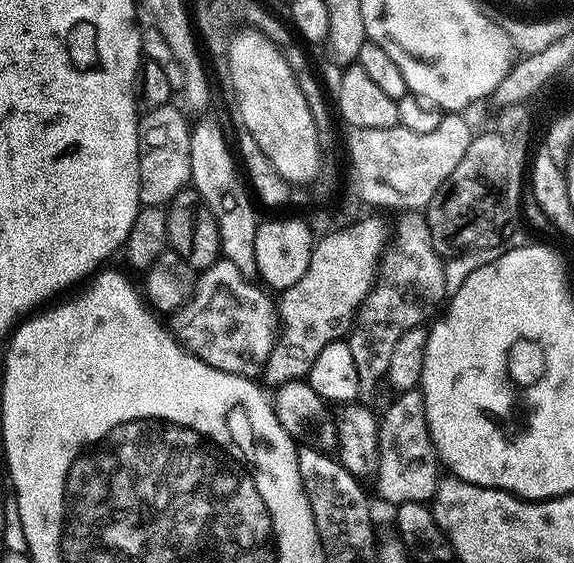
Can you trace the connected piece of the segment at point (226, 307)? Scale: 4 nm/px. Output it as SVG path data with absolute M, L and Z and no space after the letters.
M221 257L210 268L199 271L196 291L185 306L171 315L170 329L184 349L210 364L210 368L259 379L278 337L278 310L273 299L271 302L263 292L253 279L242 276L228 258Z

